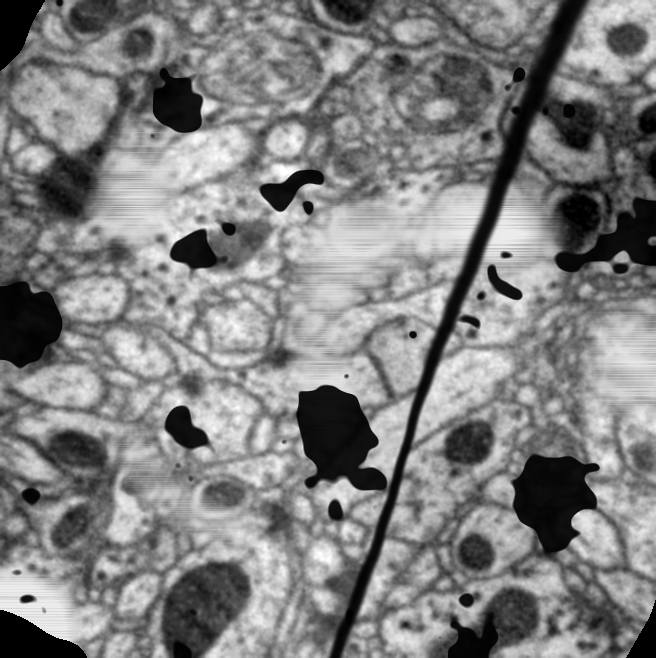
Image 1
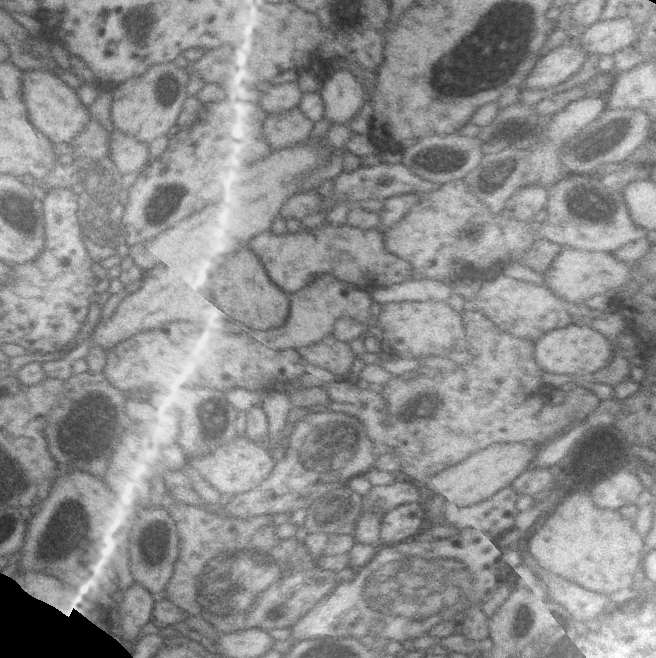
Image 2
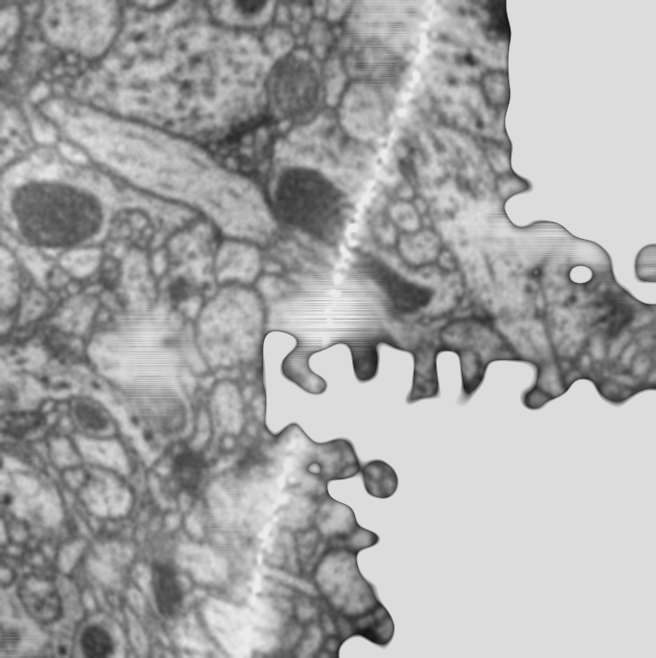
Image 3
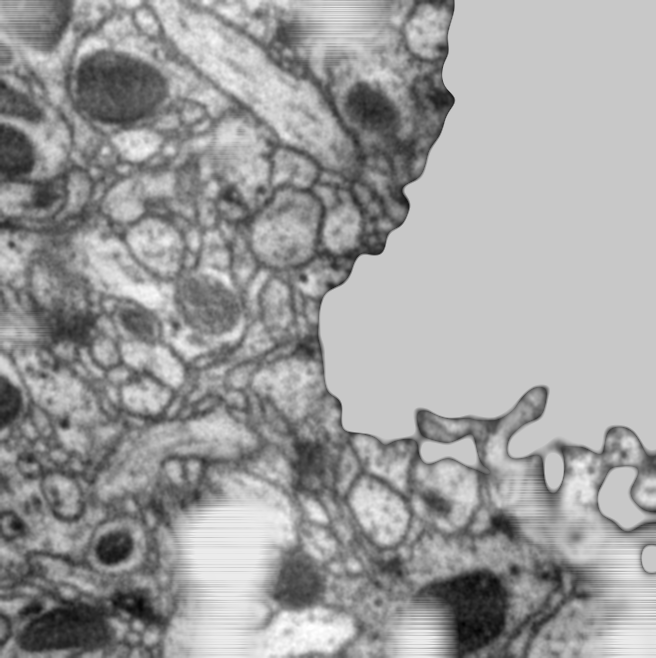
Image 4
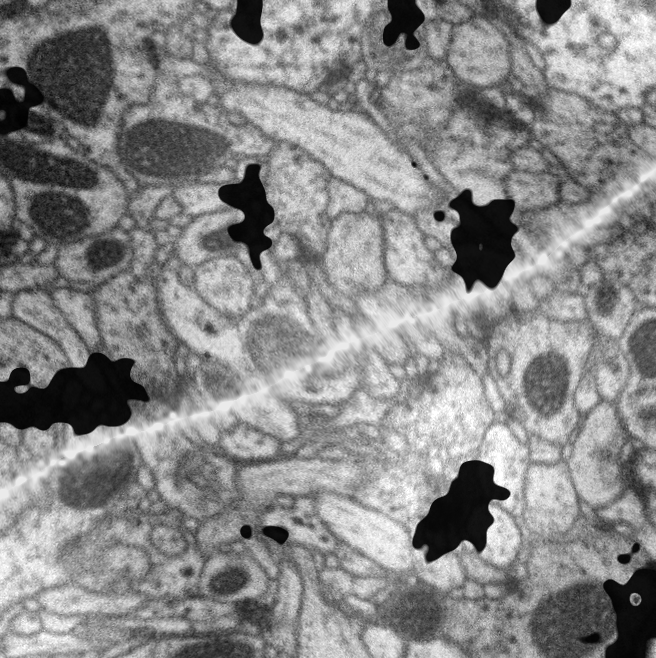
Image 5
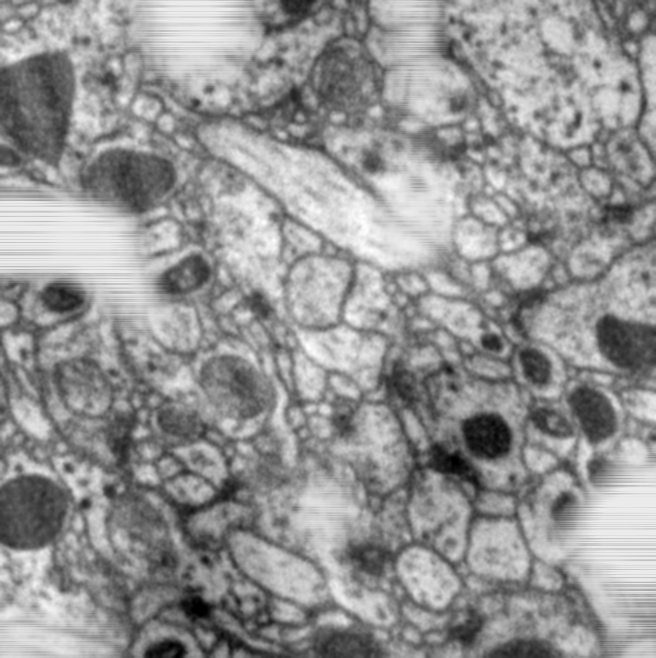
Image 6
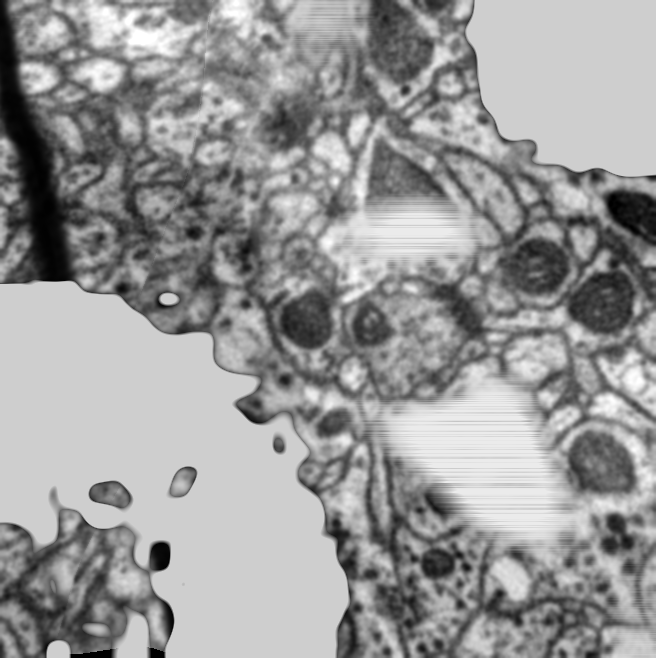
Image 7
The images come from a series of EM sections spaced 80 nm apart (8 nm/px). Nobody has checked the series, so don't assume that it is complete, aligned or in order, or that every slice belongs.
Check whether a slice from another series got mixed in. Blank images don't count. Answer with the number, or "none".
7

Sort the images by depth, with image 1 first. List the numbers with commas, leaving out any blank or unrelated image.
1, 2, 6, 5, 4, 3

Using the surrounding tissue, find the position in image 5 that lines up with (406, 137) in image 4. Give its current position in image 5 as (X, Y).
(458, 155)

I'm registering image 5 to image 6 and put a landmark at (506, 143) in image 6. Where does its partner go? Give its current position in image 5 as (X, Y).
(555, 106)

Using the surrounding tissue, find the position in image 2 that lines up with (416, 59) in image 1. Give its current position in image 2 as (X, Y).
(255, 617)

